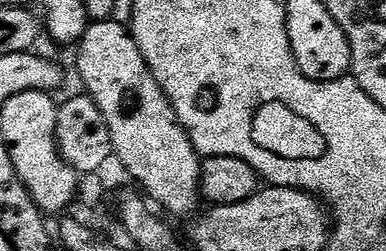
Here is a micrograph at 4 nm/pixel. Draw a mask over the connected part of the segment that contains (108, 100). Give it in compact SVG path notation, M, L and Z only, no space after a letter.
M113 19L94 20L83 34L81 43L76 45L75 52L77 72L81 75L82 86L85 87L82 89L92 98L95 106L103 110L107 118L107 130L111 130L113 154L118 155L126 166L130 181L134 185L137 183L142 188L140 191L154 205L162 204L167 211L174 212L177 216L185 216L193 211L196 213L197 204L201 200L202 157L198 156L184 126L178 122L173 103L167 98L167 94L163 94L159 82L155 82L155 74L151 74L132 31Z

